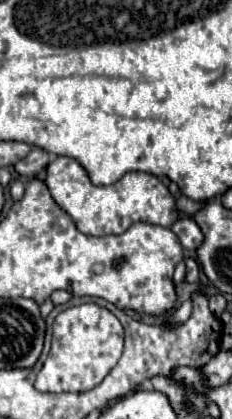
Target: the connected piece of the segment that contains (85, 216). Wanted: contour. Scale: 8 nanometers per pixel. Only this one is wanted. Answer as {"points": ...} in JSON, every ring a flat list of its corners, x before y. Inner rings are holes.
{"points":[[57,157,47,165,45,179,55,203,71,215,79,231,87,235,111,235,125,233,133,223,145,221,163,227,171,227,177,217,175,197,155,175,151,173,127,173,113,185,93,185,87,171,73,157]]}

